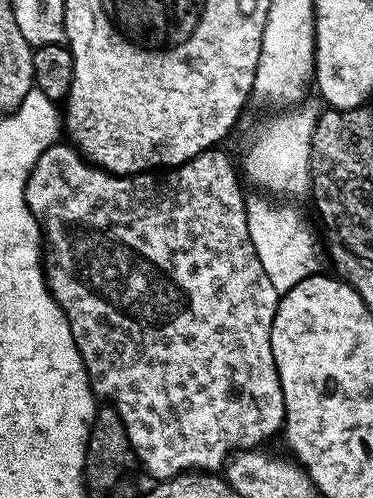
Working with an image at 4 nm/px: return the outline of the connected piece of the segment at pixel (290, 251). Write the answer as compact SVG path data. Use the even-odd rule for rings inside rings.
M249 196L246 201L250 243L254 243L258 263L262 263L262 271L266 271L270 283L274 283L274 291L283 295L290 291L290 287L302 283L302 279L317 276L321 272L320 245L298 210L288 205L275 205L272 202L275 200L260 197Z

